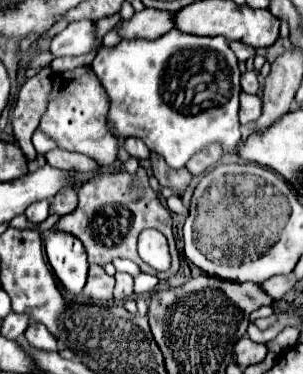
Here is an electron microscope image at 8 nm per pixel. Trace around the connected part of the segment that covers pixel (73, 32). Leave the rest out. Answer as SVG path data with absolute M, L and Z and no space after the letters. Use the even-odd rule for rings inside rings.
M87 20L71 22L51 42L53 56L81 56L95 52L97 48L99 44L95 38L95 22L87 22Z

